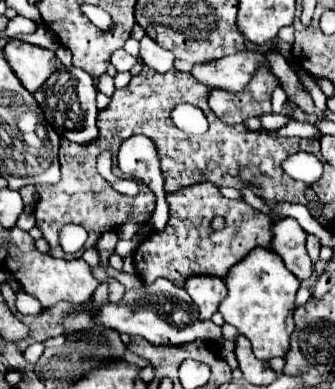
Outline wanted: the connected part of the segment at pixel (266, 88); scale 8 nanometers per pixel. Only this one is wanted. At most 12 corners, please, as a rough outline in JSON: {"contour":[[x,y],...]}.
{"contour":[[280,81],[248,83],[240,95],[210,89],[208,103],[228,125],[270,113]]}

